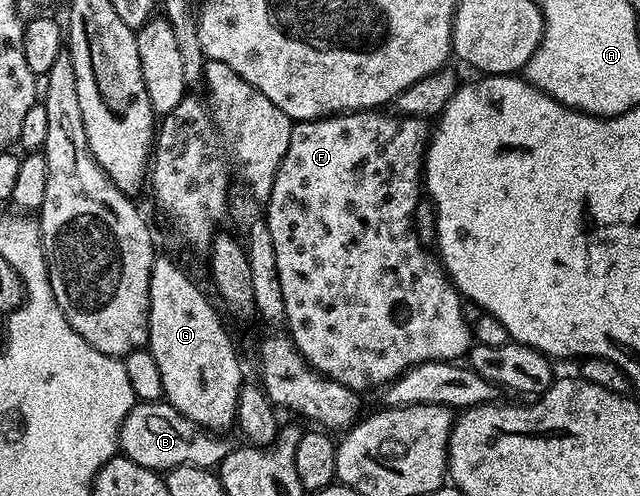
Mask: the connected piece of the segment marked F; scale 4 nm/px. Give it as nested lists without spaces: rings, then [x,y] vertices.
[[[355,111],[353,113],[335,113],[333,117],[318,117],[314,121],[300,121],[294,125],[292,135],[288,139],[288,151],[284,155],[284,159],[280,163],[280,171],[276,171],[276,179],[272,183],[272,191],[270,192],[269,201],[264,205],[264,216],[267,223],[268,231],[272,235],[273,250],[276,253],[276,268],[279,271],[280,286],[284,297],[284,311],[286,312],[285,328],[288,330],[288,336],[297,347],[298,353],[307,366],[313,369],[315,373],[327,377],[329,381],[340,383],[344,387],[355,391],[363,391],[362,389],[377,390],[383,385],[387,385],[389,381],[395,381],[406,369],[411,369],[414,365],[420,363],[428,363],[429,361],[453,361],[465,358],[469,354],[472,338],[470,338],[470,325],[466,322],[466,313],[462,310],[464,306],[464,298],[458,292],[458,288],[450,281],[445,269],[442,268],[442,262],[433,252],[430,253],[426,249],[422,249],[422,245],[418,242],[418,233],[414,230],[414,212],[418,209],[418,196],[421,198],[424,193],[424,162],[426,159],[426,147],[428,144],[428,125],[423,118],[420,117],[399,117],[391,115],[386,111]]]

